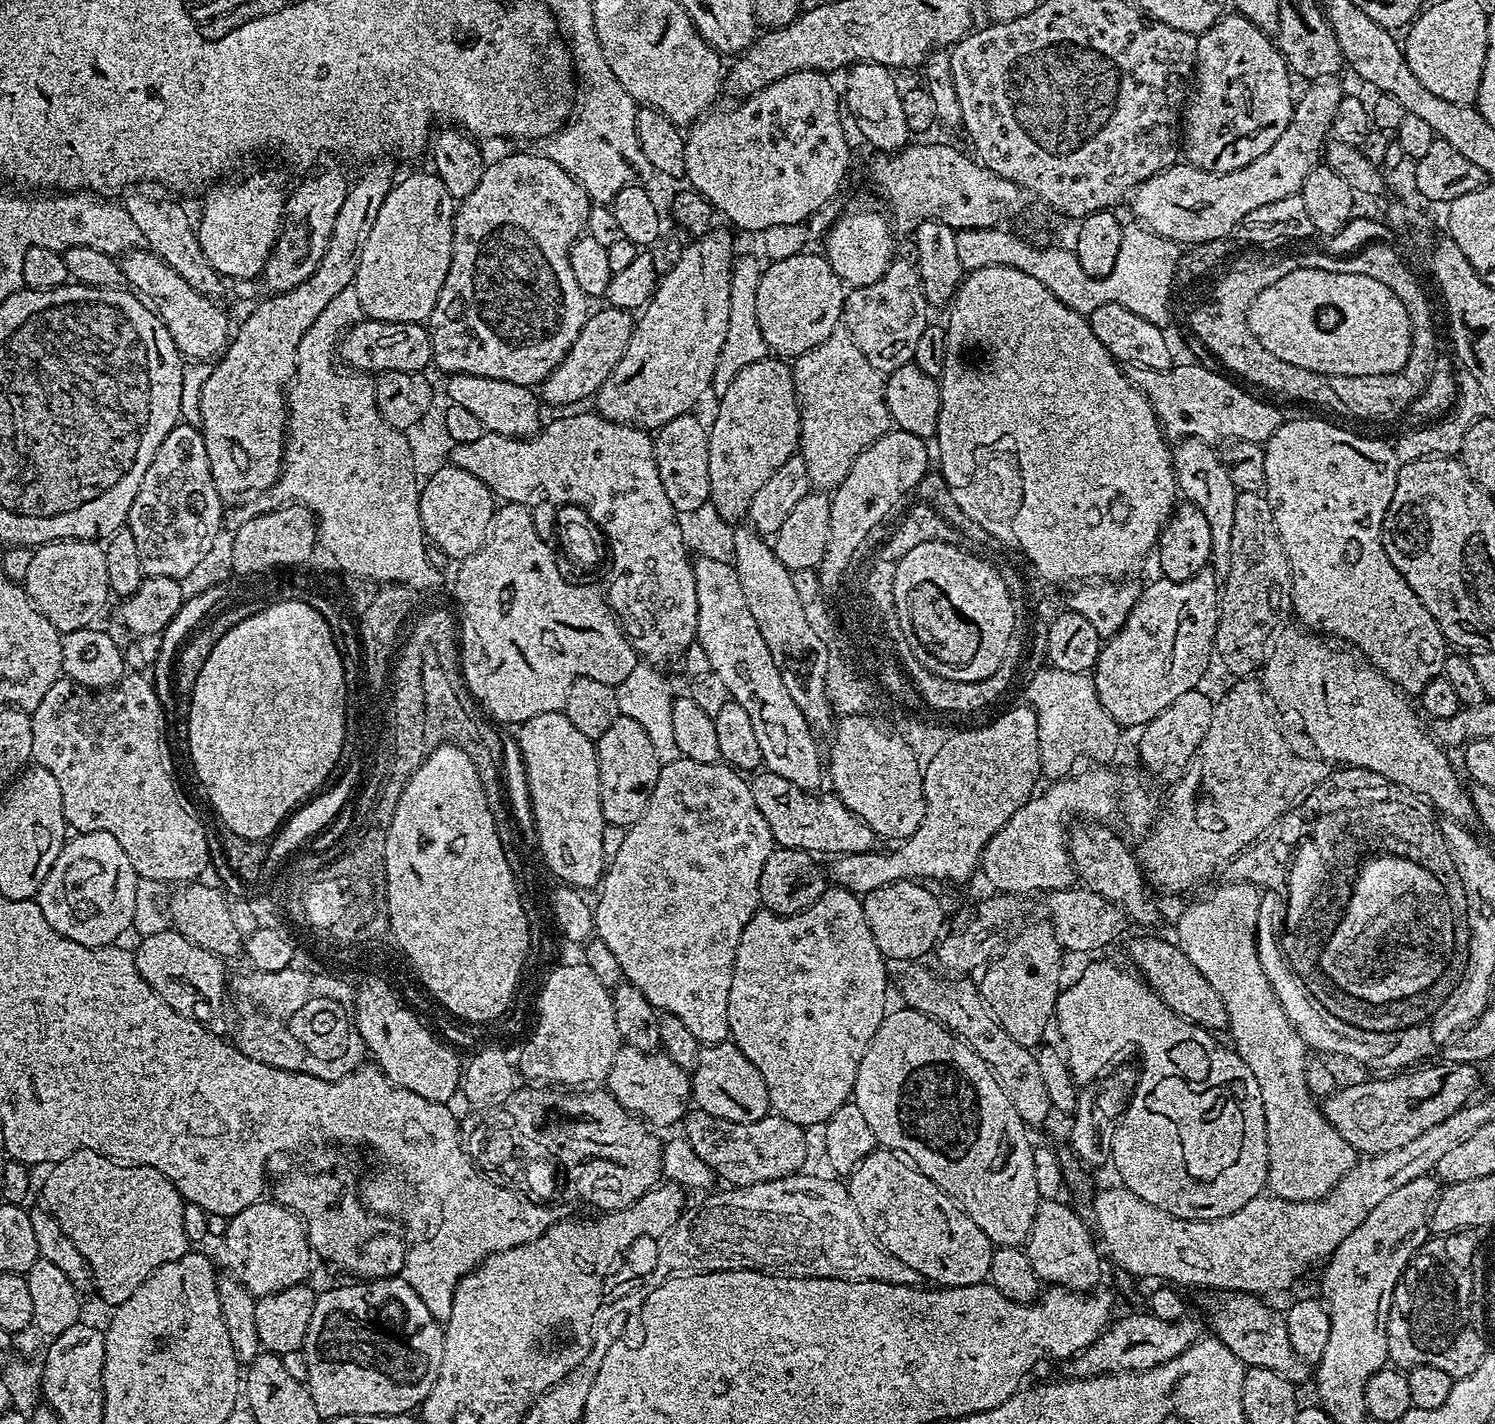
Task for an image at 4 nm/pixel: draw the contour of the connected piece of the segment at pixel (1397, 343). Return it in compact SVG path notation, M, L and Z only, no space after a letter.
M1320 269L1294 270L1290 274L1278 278L1278 282L1266 286L1266 290L1259 292L1254 298L1254 302L1250 302L1248 329L1254 334L1254 338L1258 338L1258 342L1262 342L1262 346L1266 346L1266 350L1270 350L1270 354L1274 354L1274 358L1282 358L1282 362L1290 362L1293 366L1302 366L1302 370L1314 370L1320 376L1329 378L1334 376L1394 374L1406 366L1412 345L1412 319L1410 314L1406 314L1406 306L1402 306L1402 302L1398 302L1394 290L1390 290L1390 286L1382 286L1382 282L1374 282L1374 278L1366 278L1366 274L1330 273Z

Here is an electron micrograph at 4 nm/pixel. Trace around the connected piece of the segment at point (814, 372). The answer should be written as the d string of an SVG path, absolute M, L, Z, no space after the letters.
M838 326L814 350L806 350L790 364L800 406L800 447L808 482L816 490L834 490L850 474L850 466L878 438L893 427L884 401L885 377L858 350L850 330Z

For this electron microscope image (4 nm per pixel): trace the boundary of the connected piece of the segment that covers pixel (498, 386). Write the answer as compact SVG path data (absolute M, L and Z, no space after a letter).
M478 374L449 375L447 380L449 396L447 399L453 404L466 406L466 410L470 410L470 414L474 414L478 418L478 422L482 422L485 432L527 438L540 431L542 404L532 388L498 378L486 378Z

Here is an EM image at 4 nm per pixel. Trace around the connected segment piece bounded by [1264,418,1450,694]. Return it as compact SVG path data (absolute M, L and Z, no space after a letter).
M1288 418L1264 444L1264 453L1264 492L1292 567L1292 612L1301 620L1297 621L1305 629L1347 642L1405 693L1423 692L1433 678L1443 673L1450 645L1435 618L1422 606L1414 590L1410 590L1406 578L1398 574L1384 549L1384 519L1394 498L1401 465L1395 447L1339 428L1328 420Z

